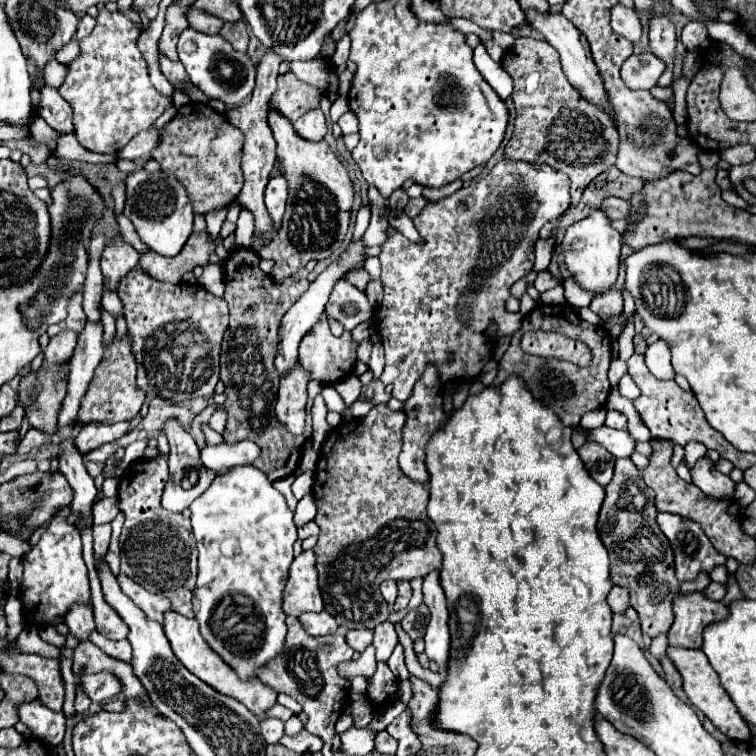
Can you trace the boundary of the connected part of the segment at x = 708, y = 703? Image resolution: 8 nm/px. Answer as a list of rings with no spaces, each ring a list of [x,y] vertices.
[[[667,648],[667,656],[673,660],[673,664],[677,666],[677,670],[681,672],[681,678],[683,678],[683,692],[687,694],[689,702],[693,706],[697,706],[713,724],[715,728],[733,738],[733,740],[739,740],[739,742],[749,742],[753,736],[751,736],[751,730],[749,730],[749,724],[743,720],[743,716],[739,716],[739,710],[735,708],[733,700],[727,696],[727,692],[721,688],[721,682],[719,682],[719,676],[717,672],[711,668],[707,656],[701,652],[701,650],[685,650],[685,648]]]

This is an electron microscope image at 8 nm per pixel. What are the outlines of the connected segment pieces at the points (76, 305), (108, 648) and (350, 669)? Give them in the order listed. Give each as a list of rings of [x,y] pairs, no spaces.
[[[79,288],[79,292],[75,292],[75,296],[71,296],[71,304],[67,306],[67,318],[55,326],[49,328],[49,336],[55,336],[57,332],[61,330],[75,330],[75,332],[81,332],[85,322],[87,322],[87,316],[83,312],[83,288]]]
[[[97,630],[91,632],[89,640],[91,640],[95,646],[99,646],[105,654],[109,654],[109,656],[113,656],[113,658],[119,658],[119,660],[123,660],[123,662],[127,662],[127,664],[131,664],[131,644],[129,644],[127,640],[115,642],[115,640],[105,638],[105,636],[99,634]]]
[[[369,646],[359,656],[357,662],[345,662],[345,664],[339,666],[339,670],[351,680],[353,676],[365,676],[365,678],[373,676],[375,674],[375,666],[377,666],[377,662],[375,662],[375,646]]]

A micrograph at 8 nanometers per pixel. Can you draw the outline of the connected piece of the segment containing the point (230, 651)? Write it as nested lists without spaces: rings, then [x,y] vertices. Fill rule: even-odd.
[[[235,466],[231,468],[227,474],[223,476],[217,476],[211,484],[211,488],[201,496],[197,498],[191,506],[191,526],[193,526],[193,536],[197,540],[197,550],[199,550],[199,578],[197,578],[197,588],[193,592],[193,610],[195,610],[195,620],[199,622],[201,626],[201,634],[205,638],[205,642],[231,666],[235,668],[235,672],[239,674],[239,678],[243,680],[249,680],[255,676],[255,668],[259,666],[265,666],[271,658],[275,658],[279,652],[283,652],[283,640],[285,640],[285,634],[287,634],[287,626],[285,626],[285,618],[287,614],[281,610],[281,618],[277,614],[277,610],[273,608],[281,608],[281,602],[283,602],[283,588],[285,588],[285,582],[287,582],[287,574],[289,574],[289,566],[293,562],[293,544],[297,540],[297,526],[293,524],[293,512],[287,508],[287,502],[285,502],[285,496],[273,488],[273,484],[267,480],[267,476],[253,468],[253,466]]]

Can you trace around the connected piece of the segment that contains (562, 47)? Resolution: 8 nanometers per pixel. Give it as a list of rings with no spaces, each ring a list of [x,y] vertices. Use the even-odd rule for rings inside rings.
[[[527,10],[525,16],[527,16],[527,24],[531,28],[539,30],[545,36],[545,40],[559,52],[563,72],[565,72],[567,80],[571,82],[571,86],[575,86],[587,102],[595,104],[601,112],[605,112],[611,120],[615,120],[615,110],[611,108],[611,102],[607,100],[607,94],[605,94],[605,88],[603,88],[603,78],[599,76],[599,70],[595,68],[587,38],[583,34],[579,34],[579,30],[561,14],[539,14],[537,10]]]

